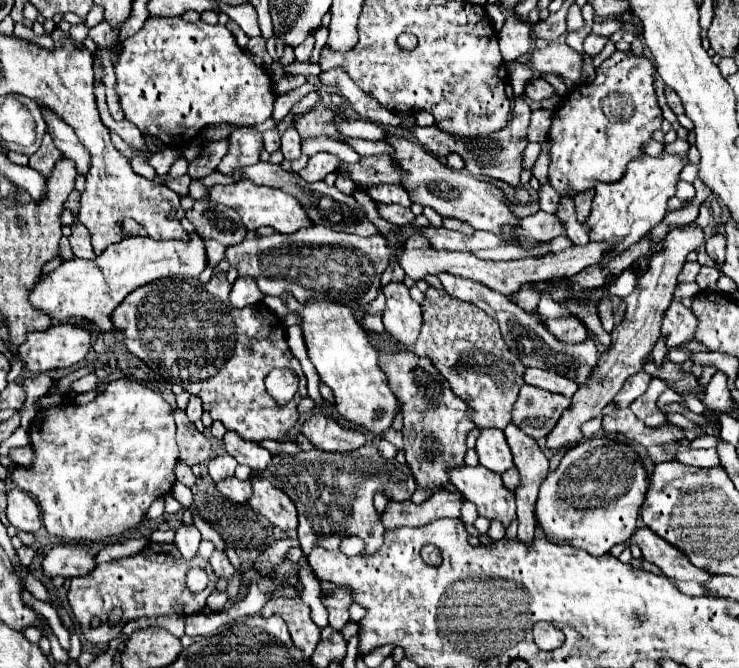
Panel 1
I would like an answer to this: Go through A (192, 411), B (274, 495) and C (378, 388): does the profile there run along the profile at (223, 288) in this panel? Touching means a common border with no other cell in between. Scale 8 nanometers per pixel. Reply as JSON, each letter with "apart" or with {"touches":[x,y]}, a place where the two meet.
{"A":{"touches":[200,400]},"B":"apart","C":{"touches":[272,311]}}

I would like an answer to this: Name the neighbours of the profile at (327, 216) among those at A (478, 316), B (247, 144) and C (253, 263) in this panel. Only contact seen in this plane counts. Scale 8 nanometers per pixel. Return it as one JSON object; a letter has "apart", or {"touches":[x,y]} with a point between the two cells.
{"A":"apart","B":{"touches":[245,165]},"C":{"touches":[343,231]}}

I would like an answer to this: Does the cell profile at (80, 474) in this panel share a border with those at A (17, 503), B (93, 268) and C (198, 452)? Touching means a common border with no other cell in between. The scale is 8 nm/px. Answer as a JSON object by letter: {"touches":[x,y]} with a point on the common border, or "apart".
{"A":{"touches":[33,498]},"B":"apart","C":{"touches":[175,437]}}

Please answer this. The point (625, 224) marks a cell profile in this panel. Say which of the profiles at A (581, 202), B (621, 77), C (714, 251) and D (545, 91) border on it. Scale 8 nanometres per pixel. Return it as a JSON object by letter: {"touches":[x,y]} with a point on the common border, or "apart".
{"A":{"touches":[590,206]},"B":{"touches":[623,173]},"C":"apart","D":"apart"}

